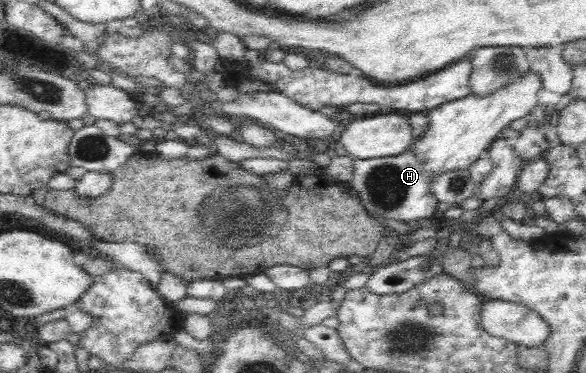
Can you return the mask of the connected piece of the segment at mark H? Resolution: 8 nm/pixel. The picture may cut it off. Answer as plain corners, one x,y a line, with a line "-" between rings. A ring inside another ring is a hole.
530,70
527,76
517,78
509,86
500,88
489,96
477,97
469,94
460,100
441,104
425,112
425,116
429,119
428,125
421,136
415,138
413,144
410,144
405,152
401,152
397,156
377,156
377,158
367,160
353,159
353,178
349,184
352,185
364,210
377,220
379,218
397,220
397,222
405,222
413,226
417,226
419,220
433,217
439,204
433,195
433,178
437,178
443,173
461,169
468,170
479,159
479,154
488,150
490,144
493,144
495,136
499,135
510,122
522,117
529,118
529,114
538,106
537,90
541,86
540,77

